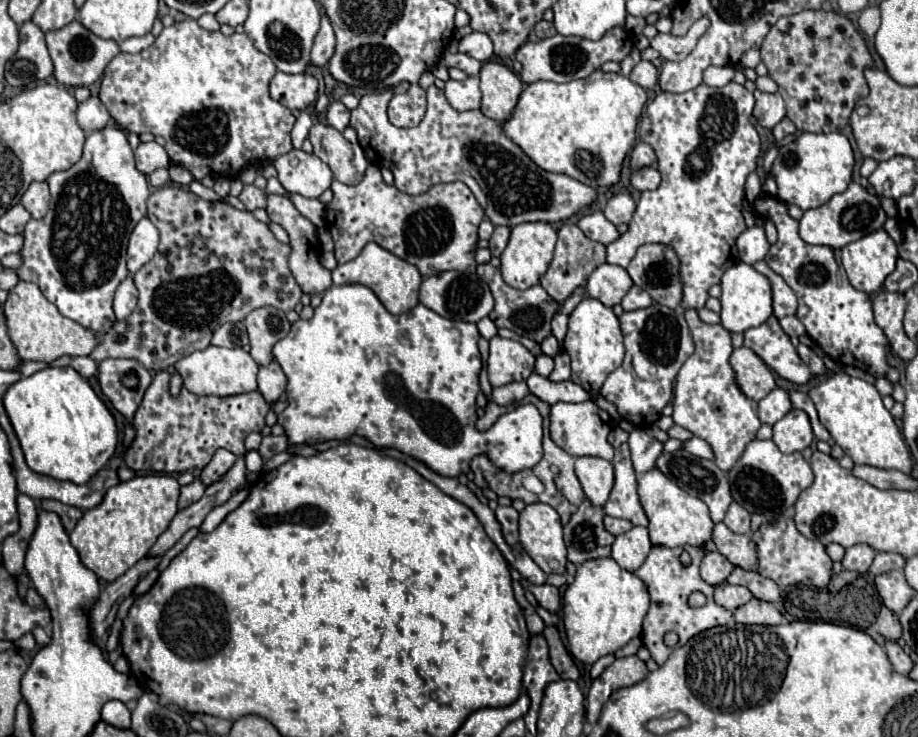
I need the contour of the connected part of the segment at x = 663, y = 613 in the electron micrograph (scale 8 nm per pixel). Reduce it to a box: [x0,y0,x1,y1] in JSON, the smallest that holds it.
[636,545,732,665]

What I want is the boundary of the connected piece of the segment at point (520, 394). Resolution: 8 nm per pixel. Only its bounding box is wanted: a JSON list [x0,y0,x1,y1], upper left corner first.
[492,381,530,405]

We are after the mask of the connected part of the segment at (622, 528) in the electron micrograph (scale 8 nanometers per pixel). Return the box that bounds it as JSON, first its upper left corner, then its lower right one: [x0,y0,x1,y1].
[604,515,632,535]

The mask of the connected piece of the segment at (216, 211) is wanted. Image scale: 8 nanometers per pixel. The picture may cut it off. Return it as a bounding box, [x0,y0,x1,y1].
[90,183,302,369]

